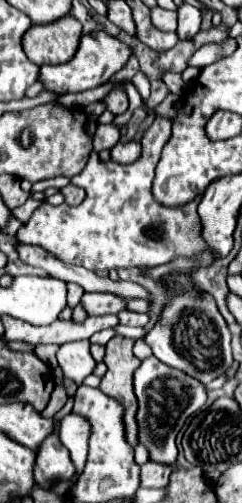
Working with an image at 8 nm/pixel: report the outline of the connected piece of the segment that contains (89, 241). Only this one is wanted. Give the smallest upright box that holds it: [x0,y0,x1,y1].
[17,116,205,272]

